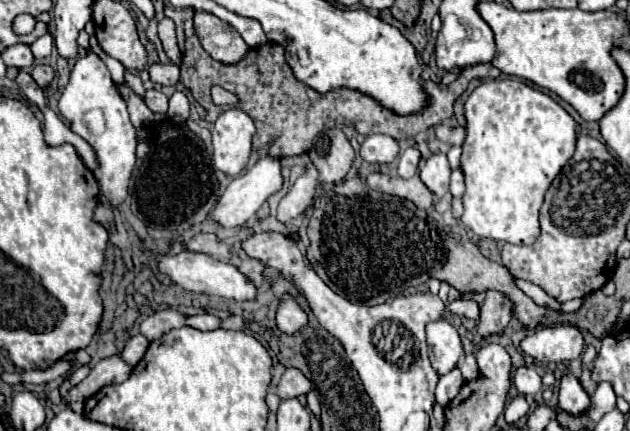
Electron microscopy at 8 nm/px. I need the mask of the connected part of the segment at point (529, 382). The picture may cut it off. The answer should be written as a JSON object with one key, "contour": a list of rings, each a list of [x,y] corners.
{"contour":[[[518,368],[514,372],[512,382],[518,388],[518,392],[524,394],[524,396],[536,394],[542,390],[542,378],[534,368]]]}

